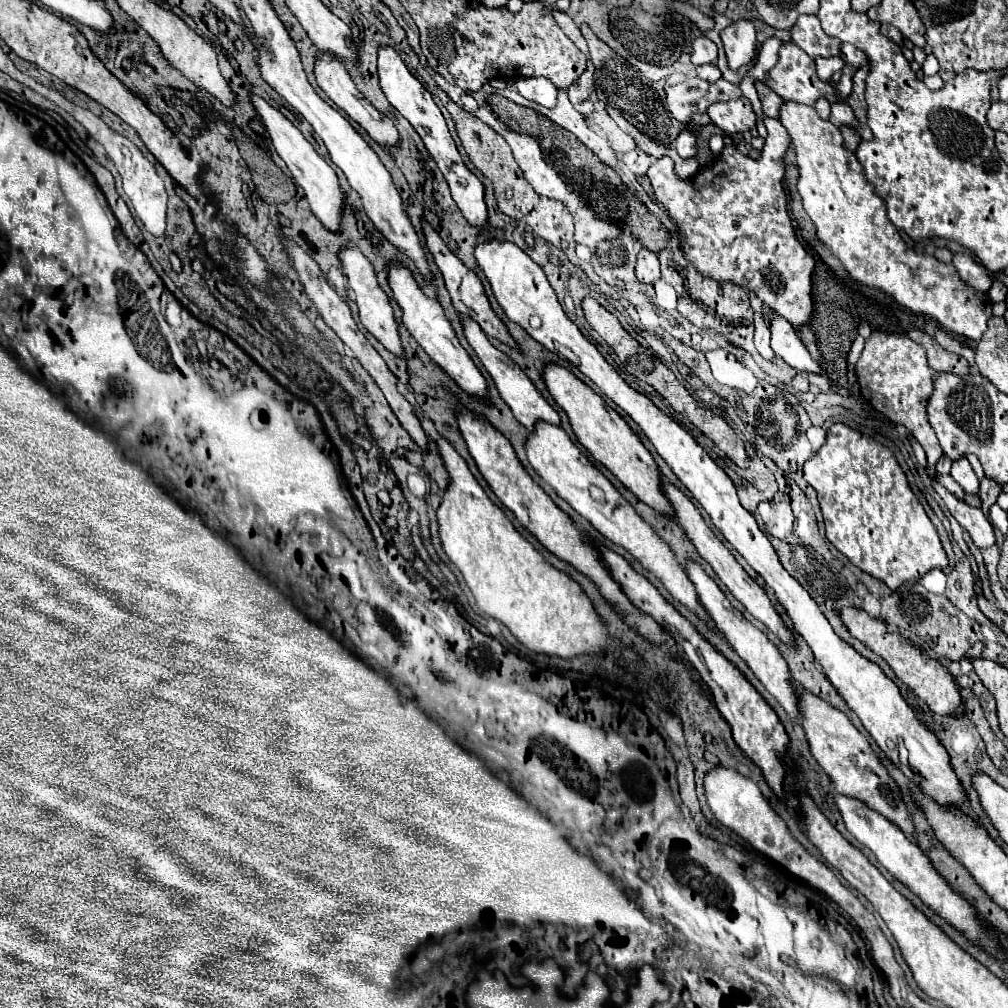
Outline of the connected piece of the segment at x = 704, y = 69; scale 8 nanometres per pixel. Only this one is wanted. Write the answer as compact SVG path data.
M701 65L701 67L697 67L697 75L701 79L707 79L707 81L721 79L721 71L719 71L717 65Z

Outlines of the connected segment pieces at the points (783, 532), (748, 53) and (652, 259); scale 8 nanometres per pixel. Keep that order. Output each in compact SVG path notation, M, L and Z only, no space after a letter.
M763 501L757 507L757 513L763 519L765 531L777 539L785 539L793 527L793 511L789 503L771 503Z
M747 19L733 21L721 31L721 39L727 53L727 63L731 69L749 65L755 55L755 27Z
M641 249L637 253L637 265L635 265L635 275L641 283L655 283L659 279L659 259L657 253L649 249Z

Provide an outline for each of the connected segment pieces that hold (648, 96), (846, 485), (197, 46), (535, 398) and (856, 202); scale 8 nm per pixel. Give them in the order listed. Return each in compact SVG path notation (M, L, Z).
M583 23L579 29L581 29L581 33L583 33L583 37L585 37L587 45L589 45L589 59L595 65L595 89L597 89L597 97L601 101L605 101L607 107L617 109L629 123L633 123L645 135L653 137L653 141L661 141L665 145L673 143L675 137L685 127L677 119L673 119L673 115L669 113L669 109L665 105L665 91L663 91L665 81L651 81L651 79L647 79L631 63L629 63L629 69L627 69L627 61L623 57L619 57L605 41L601 41L589 29L587 23Z
M835 423L827 433L827 441L811 459L807 459L803 471L805 481L817 491L827 539L861 571L881 579L889 589L897 589L907 579L919 579L931 569L947 569L947 555L939 535L889 447L843 423Z
M155 5L155 15L147 13L143 9L143 13L139 13L139 21L135 21L135 23L147 31L147 35L159 45L159 49L161 49L163 57L167 59L167 63L171 67L175 67L185 79L195 83L199 89L209 91L215 99L219 99L227 107L235 103L235 93L229 89L227 81L219 73L215 49L209 43L205 43L193 29L189 29L185 21L181 21L177 15L173 15L165 9L161 9L159 5Z
M469 317L463 319L463 327L465 327L467 341L471 343L471 347L475 349L475 353L477 353L479 359L483 361L485 369L491 373L491 377L493 377L493 381L495 381L495 385L497 385L501 397L503 397L505 403L511 407L515 419L517 419L529 433L535 431L535 425L537 425L539 421L547 421L547 423L551 423L551 425L561 425L561 419L559 419L557 411L543 399L543 395L535 389L535 385L529 381L529 377L527 377L505 353L501 353L499 349L495 349L495 347L489 343L489 339L487 339L487 335L481 331L481 327L479 327L477 323L473 323L473 319L469 319Z
M785 101L781 105L779 121L789 131L791 141L797 151L797 163L799 163L799 173L801 173L797 189L799 189L799 195L803 197L803 207L817 229L817 237L833 251L833 255L843 263L847 273L863 285L883 289L887 295L891 295L897 303L905 305L907 309L933 317L947 331L979 341L985 331L987 319L991 317L991 299L985 293L971 289L957 275L951 263L941 263L927 251L919 253L913 247L907 247L901 233L889 221L885 213L885 201L877 197L873 185L867 181L863 165L857 161L853 151L843 149L843 137L841 137L839 127L835 127L831 121L821 119L813 107L801 105L795 101Z

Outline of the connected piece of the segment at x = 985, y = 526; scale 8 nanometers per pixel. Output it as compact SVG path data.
M933 481L935 491L939 493L939 497L943 499L945 507L951 511L951 515L959 521L959 525L971 535L973 543L983 549L983 547L991 547L995 545L995 535L993 529L989 525L989 521L985 519L985 515L981 513L981 509L967 505L965 501L957 499L955 495L951 495L945 487L941 487L937 481Z

